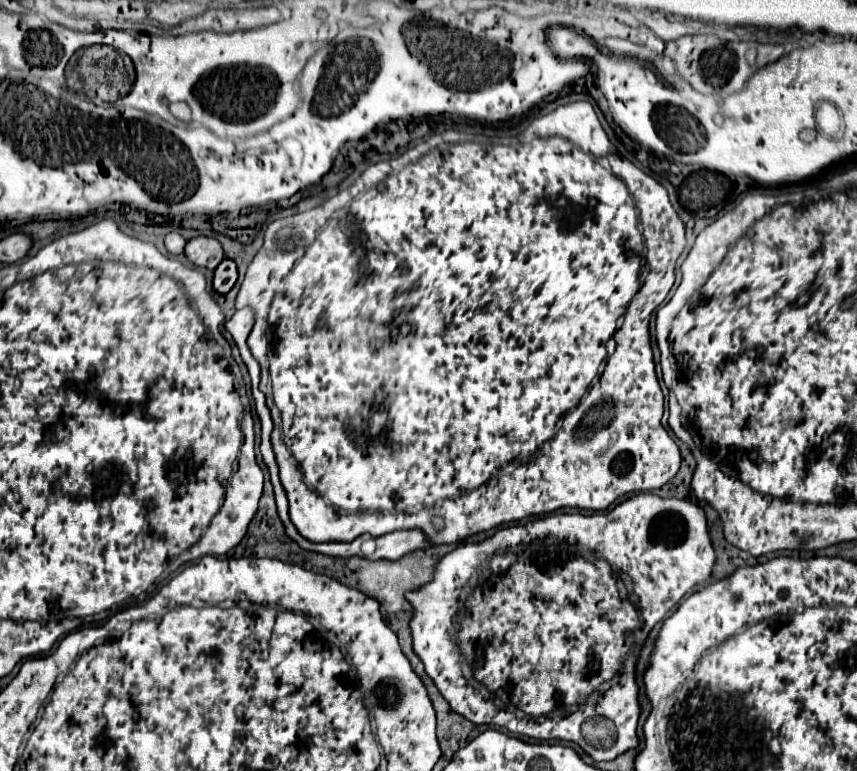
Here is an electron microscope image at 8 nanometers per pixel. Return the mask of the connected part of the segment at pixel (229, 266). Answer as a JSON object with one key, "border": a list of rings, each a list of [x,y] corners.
{"border":[[[226,259],[226,261],[220,263],[218,269],[214,271],[214,289],[216,289],[218,293],[228,293],[228,291],[234,287],[236,277],[238,277],[238,273],[236,273],[234,263],[230,263],[230,261]]]}

